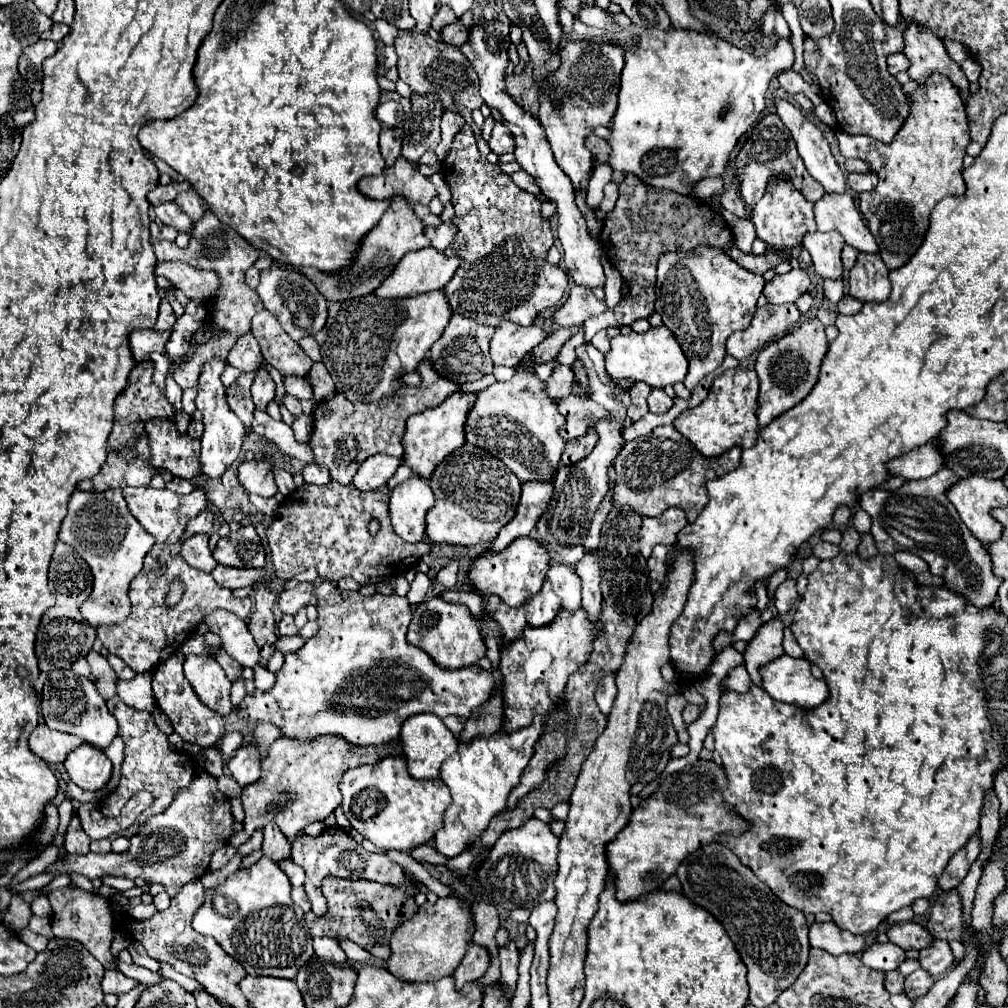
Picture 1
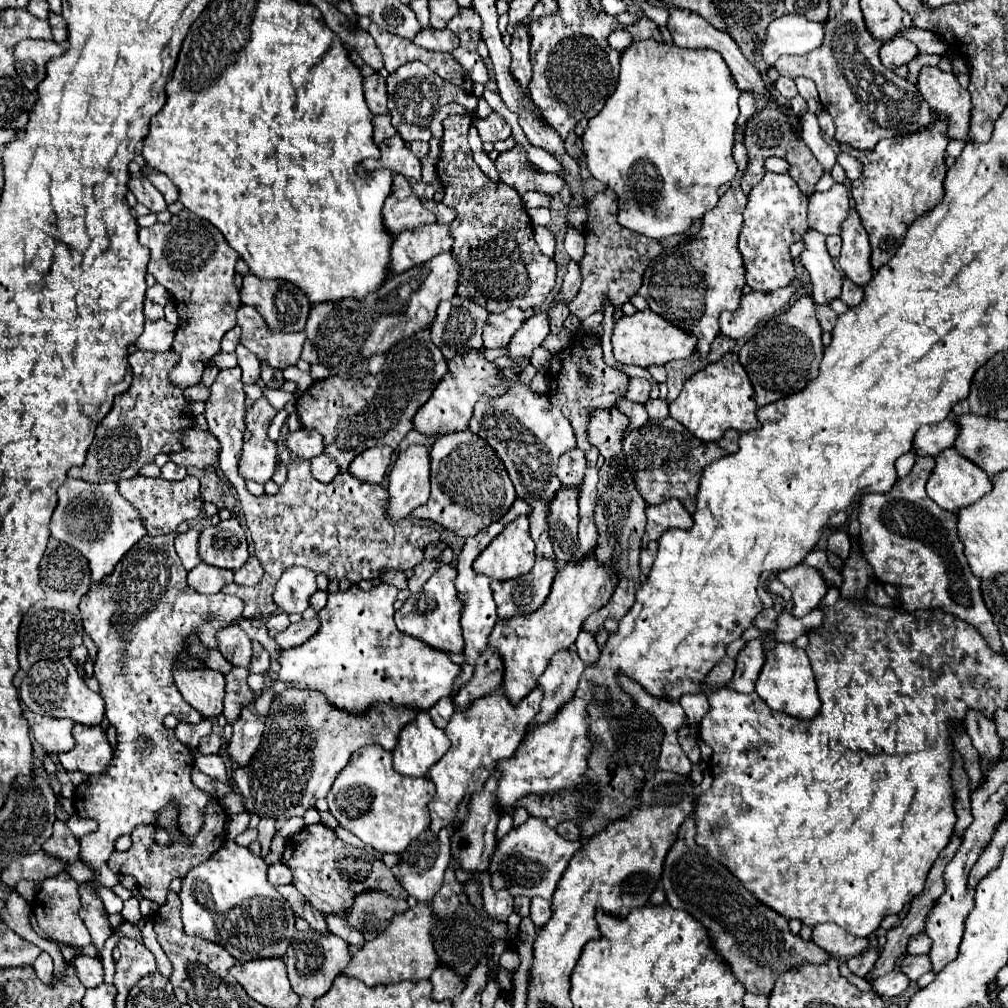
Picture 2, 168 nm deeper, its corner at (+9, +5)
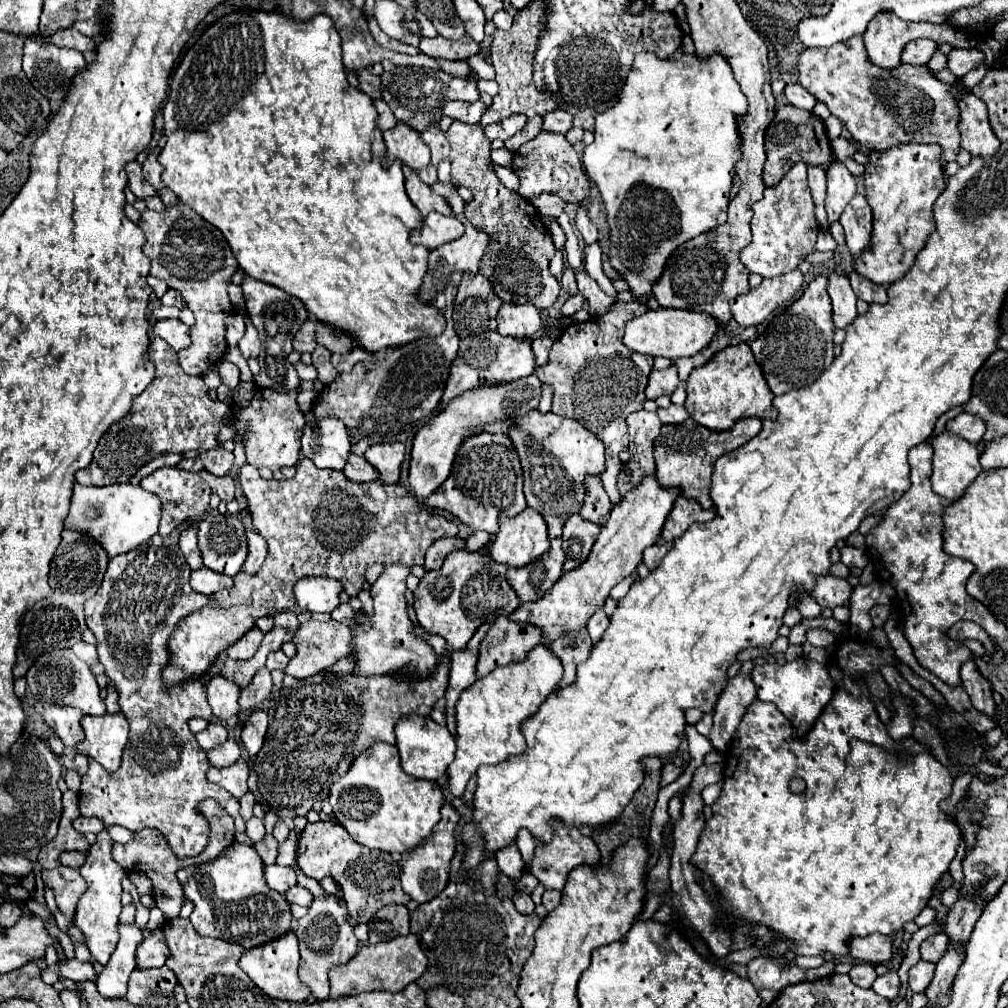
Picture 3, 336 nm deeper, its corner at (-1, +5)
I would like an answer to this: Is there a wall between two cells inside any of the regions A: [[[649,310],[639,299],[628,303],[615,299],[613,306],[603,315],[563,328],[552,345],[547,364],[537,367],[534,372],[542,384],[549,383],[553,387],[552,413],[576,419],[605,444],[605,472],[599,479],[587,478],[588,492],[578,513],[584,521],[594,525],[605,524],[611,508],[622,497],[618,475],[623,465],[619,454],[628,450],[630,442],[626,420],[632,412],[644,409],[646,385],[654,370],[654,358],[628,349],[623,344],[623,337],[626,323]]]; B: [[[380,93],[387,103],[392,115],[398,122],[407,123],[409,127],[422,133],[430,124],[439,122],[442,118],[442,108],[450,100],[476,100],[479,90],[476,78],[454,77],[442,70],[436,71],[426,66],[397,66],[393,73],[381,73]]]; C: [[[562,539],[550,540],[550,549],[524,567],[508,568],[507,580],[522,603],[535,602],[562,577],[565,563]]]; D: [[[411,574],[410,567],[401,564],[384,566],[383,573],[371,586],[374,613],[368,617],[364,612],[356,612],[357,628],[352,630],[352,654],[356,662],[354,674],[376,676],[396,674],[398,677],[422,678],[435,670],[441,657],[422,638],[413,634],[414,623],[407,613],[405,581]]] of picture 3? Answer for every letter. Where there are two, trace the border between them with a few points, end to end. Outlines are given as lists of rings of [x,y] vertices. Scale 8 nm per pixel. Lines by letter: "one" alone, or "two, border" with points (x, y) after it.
A: two, border (599, 479), (609, 500), (614, 505)
B: one
C: one
D: one

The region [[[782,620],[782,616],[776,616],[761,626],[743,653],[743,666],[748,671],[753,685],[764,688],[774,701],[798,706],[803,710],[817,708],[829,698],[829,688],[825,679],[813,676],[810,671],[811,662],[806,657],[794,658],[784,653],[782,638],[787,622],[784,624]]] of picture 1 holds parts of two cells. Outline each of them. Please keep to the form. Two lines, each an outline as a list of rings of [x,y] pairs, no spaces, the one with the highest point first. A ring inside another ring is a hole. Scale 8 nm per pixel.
[[[782,616],[766,622],[754,635],[754,639],[749,641],[746,651],[743,653],[743,666],[750,675],[753,685],[761,687],[763,683],[760,668],[776,658],[783,656],[783,637],[787,622],[782,622]]]
[[[783,654],[760,668],[763,683],[761,687],[774,701],[784,702],[790,706],[798,706],[803,710],[811,710],[821,706],[829,698],[829,688],[825,679],[815,678],[810,671],[811,662],[805,657],[794,658]]]

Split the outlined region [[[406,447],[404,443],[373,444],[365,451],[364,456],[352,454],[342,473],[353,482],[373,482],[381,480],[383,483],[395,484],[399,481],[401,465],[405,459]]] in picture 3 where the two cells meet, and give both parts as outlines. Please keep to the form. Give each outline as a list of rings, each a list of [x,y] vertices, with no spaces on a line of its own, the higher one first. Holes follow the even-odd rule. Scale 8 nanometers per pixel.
[[[404,443],[373,444],[365,451],[364,457],[376,467],[383,483],[395,484],[399,481],[401,465],[405,459]]]
[[[352,454],[349,456],[348,463],[345,465],[342,473],[353,482],[373,482],[380,480],[380,473],[377,468],[371,466],[371,463],[364,456]]]

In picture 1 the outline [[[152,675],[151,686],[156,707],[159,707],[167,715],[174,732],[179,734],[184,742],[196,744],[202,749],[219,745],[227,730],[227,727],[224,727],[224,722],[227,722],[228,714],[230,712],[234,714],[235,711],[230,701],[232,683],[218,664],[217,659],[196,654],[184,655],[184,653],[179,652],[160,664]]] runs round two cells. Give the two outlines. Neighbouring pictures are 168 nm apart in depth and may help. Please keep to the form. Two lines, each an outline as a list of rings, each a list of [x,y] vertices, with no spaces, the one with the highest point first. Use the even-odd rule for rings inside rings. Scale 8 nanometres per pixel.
[[[184,653],[173,654],[152,673],[151,686],[156,707],[159,707],[167,715],[174,732],[179,734],[184,742],[196,744],[202,749],[219,745],[227,730],[227,727],[224,727],[224,722],[227,722],[227,720],[200,702],[200,699],[190,687],[190,683],[184,677],[184,661]]]
[[[196,654],[185,655],[183,674],[202,704],[228,719],[234,709],[230,701],[232,683],[217,659]]]

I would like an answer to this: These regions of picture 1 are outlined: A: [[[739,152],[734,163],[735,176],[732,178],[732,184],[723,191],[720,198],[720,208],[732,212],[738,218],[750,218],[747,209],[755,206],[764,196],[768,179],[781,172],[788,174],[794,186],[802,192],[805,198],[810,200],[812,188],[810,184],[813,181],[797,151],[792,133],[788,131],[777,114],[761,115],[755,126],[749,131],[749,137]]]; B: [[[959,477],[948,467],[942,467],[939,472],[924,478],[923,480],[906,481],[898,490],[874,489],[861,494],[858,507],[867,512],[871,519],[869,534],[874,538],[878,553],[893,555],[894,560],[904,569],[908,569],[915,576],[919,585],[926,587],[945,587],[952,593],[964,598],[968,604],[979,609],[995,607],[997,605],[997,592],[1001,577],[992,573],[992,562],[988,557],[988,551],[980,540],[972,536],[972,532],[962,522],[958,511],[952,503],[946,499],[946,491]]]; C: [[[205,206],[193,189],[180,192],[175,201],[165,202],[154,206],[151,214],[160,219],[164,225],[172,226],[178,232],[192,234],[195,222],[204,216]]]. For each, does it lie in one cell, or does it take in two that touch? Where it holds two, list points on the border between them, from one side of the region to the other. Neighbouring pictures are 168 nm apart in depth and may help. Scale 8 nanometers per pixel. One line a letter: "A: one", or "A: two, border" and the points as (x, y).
A: two, border (735, 175), (740, 181), (740, 198), (748, 207)
B: two, border (893, 555), (899, 549), (919, 555), (927, 568), (943, 579), (943, 586)
C: two, border (175, 201), (179, 208), (194, 222)

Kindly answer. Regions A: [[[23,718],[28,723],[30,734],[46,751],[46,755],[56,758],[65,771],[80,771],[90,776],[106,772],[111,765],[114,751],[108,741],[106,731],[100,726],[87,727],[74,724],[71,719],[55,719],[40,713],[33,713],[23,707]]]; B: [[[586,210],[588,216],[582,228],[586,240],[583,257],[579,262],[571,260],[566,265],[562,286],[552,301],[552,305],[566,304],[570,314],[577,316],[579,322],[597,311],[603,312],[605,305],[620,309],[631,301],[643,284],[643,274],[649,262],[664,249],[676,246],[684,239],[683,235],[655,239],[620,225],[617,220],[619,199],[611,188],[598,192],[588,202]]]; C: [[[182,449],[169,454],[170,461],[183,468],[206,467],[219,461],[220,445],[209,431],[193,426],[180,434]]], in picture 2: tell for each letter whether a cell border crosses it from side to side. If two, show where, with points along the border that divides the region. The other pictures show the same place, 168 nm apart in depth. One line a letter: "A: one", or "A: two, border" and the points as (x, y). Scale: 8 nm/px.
A: two, border (74, 724), (71, 729), (75, 742), (74, 746), (66, 752), (61, 752), (56, 758)
B: two, border (579, 262), (581, 284), (577, 295), (566, 304)
C: one

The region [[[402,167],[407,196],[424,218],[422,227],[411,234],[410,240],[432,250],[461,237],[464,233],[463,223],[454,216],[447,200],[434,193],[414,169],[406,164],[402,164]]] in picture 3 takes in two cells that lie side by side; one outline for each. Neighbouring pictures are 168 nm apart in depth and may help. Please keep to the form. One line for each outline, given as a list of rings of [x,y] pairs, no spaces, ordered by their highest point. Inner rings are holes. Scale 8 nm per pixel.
[[[402,164],[402,171],[404,176],[404,186],[407,196],[413,202],[413,206],[417,207],[421,216],[426,217],[429,213],[437,212],[441,215],[450,216],[453,214],[449,203],[443,198],[442,195],[434,193],[430,185],[426,185],[424,181],[419,178],[419,175],[408,167],[406,164]]]
[[[432,212],[424,217],[422,227],[411,234],[410,240],[420,246],[426,245],[432,250],[441,244],[458,239],[463,233],[463,223],[454,214],[446,216]]]

